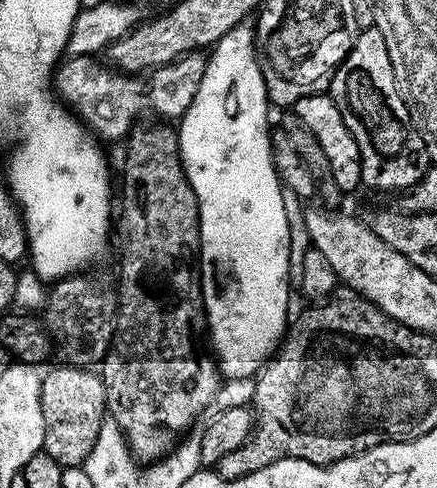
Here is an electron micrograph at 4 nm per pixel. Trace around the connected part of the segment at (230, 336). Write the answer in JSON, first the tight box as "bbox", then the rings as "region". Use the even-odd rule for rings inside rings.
{"bbox":[176,23,290,379],"region":[[[242,23],[235,26],[231,31],[227,31],[227,35],[212,46],[205,63],[203,79],[199,83],[199,91],[195,91],[195,99],[191,103],[191,107],[187,107],[187,111],[180,117],[179,128],[176,130],[181,162],[185,168],[187,179],[197,196],[199,215],[201,216],[199,276],[201,278],[203,299],[205,300],[207,333],[211,338],[211,349],[215,354],[217,368],[222,378],[225,379],[253,377],[276,354],[287,332],[287,318],[290,316],[289,281],[285,278],[289,273],[289,213],[285,210],[286,194],[283,192],[281,181],[277,178],[277,169],[273,166],[273,142],[271,140],[271,128],[269,129],[269,109],[271,110],[269,92],[265,90],[263,75],[257,62],[255,29],[252,24]]]}

